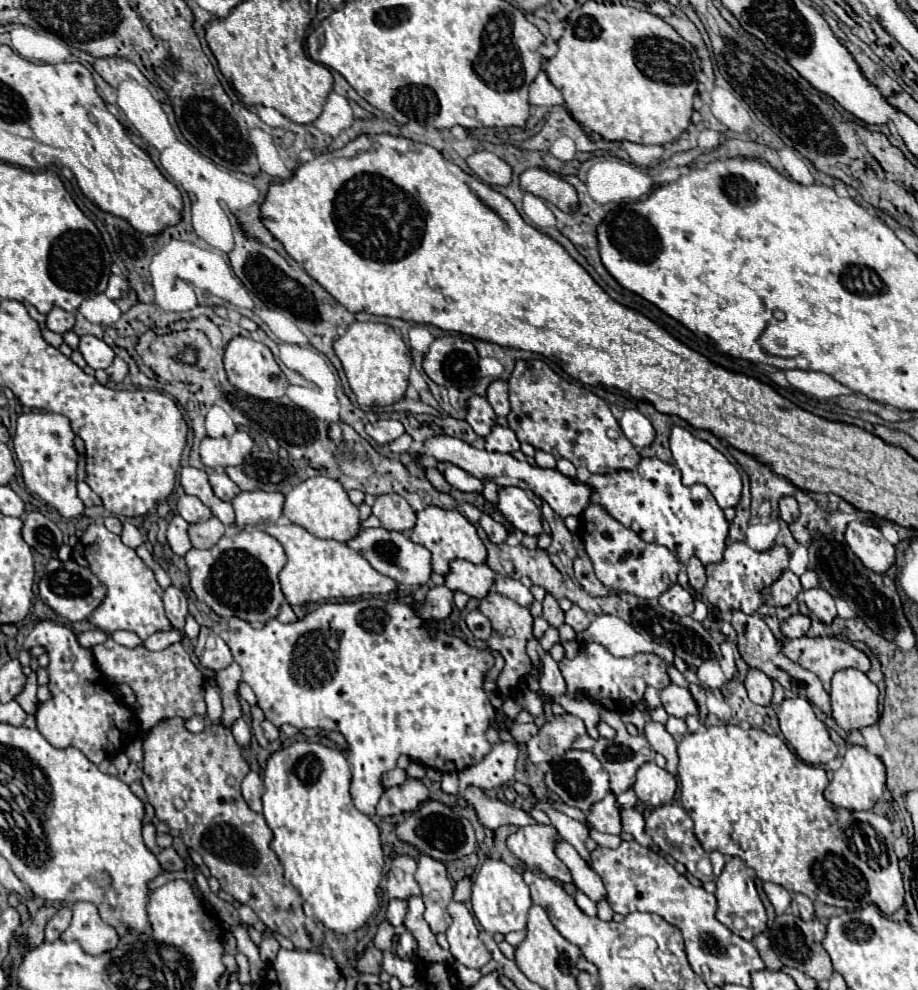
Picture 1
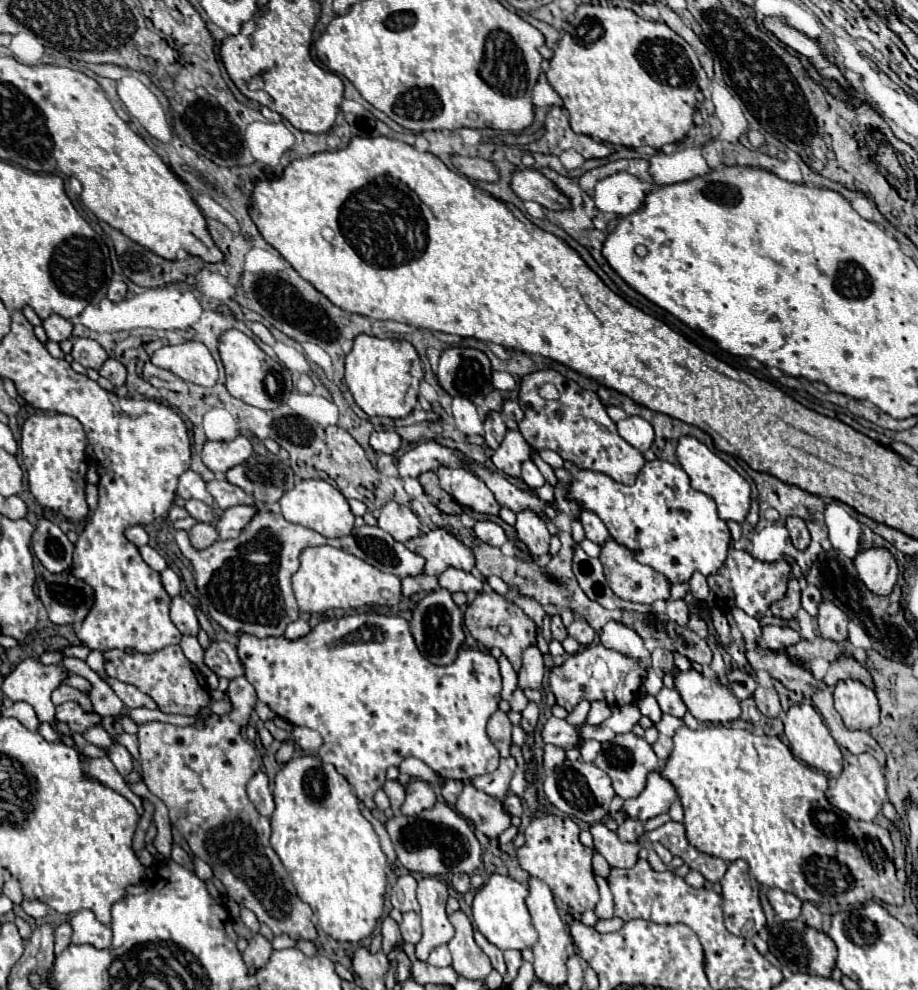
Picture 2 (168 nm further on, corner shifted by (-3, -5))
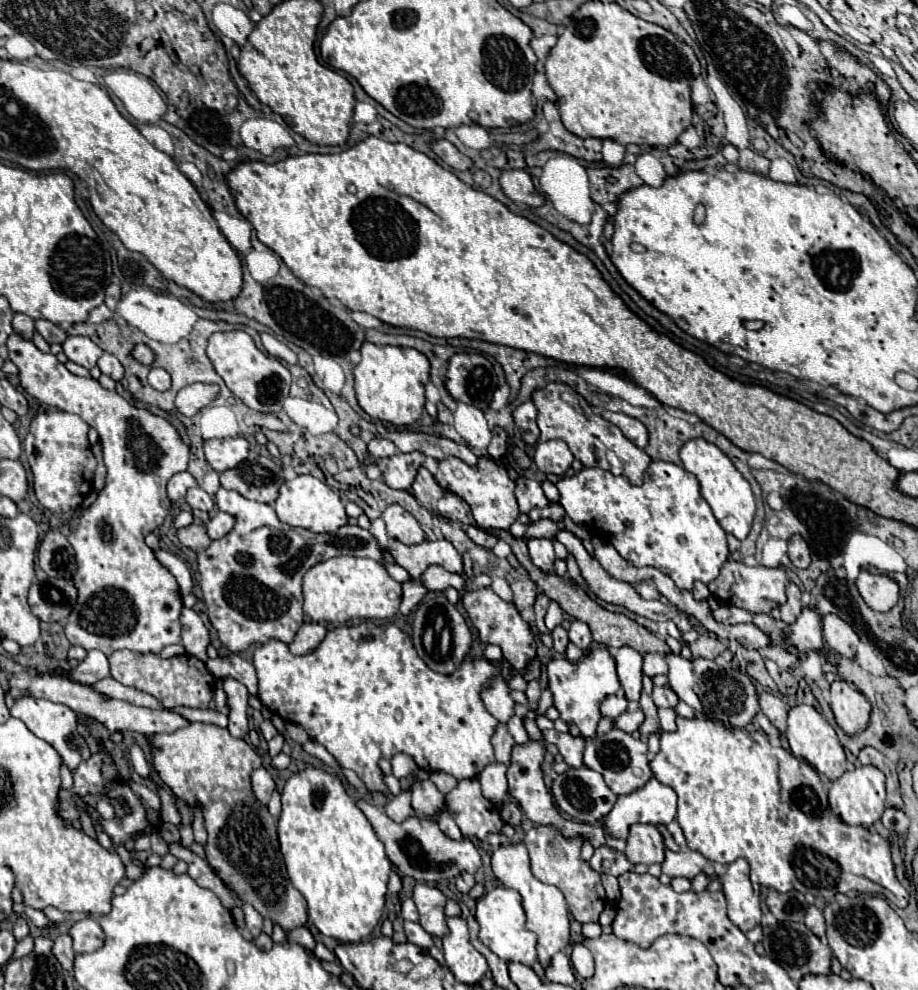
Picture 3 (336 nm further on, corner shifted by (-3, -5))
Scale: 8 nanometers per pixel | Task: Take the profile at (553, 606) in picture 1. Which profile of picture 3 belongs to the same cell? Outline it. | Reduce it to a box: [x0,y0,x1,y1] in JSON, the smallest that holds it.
[552,626,570,654]

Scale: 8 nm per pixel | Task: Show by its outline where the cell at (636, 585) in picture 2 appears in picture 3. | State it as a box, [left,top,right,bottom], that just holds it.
[634,580,660,600]

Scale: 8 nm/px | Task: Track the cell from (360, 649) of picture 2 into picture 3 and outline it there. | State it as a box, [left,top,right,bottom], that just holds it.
[252,620,500,794]

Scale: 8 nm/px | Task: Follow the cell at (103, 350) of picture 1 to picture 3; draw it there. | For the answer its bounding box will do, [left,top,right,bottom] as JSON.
[62,336,104,370]

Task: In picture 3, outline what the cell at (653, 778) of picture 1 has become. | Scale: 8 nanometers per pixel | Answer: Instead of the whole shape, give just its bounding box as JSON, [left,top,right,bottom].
[606,778,676,838]

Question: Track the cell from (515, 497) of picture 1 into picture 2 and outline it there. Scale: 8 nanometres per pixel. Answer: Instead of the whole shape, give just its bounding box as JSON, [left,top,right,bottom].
[516,510,550,556]

